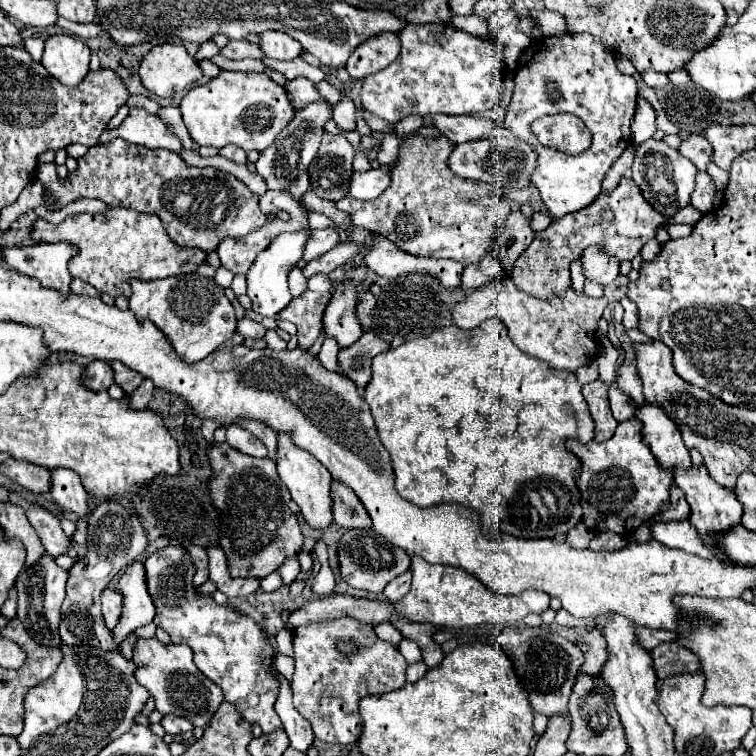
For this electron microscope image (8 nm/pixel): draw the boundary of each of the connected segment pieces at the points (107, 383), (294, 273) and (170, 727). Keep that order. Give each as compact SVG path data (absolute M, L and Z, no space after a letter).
M91 361L81 375L81 383L91 391L105 391L113 385L113 369L105 361Z
M293 267L289 271L289 291L291 291L291 295L299 297L305 291L305 287L307 287L307 279L303 277L303 273L301 273L299 267Z
M165 715L163 721L161 721L163 729L171 735L181 735L181 733L187 733L187 731L193 731L193 725L187 721L187 719L181 719L177 715Z

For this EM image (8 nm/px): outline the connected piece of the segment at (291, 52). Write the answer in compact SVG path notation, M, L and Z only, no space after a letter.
M265 31L261 35L259 47L263 49L263 53L267 57L273 57L273 59L279 59L279 61L295 59L303 51L303 47L301 47L299 41L295 41L293 37L285 35L281 31Z

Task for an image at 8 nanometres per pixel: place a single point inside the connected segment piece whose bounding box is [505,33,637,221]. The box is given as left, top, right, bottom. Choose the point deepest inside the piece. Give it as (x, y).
(577, 74)

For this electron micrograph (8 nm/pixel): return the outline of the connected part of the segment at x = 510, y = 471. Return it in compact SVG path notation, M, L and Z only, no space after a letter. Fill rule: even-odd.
M487 319L475 329L463 331L457 325L443 327L441 331L435 331L429 337L419 337L413 341L403 343L397 349L389 349L379 353L373 359L371 365L373 379L365 387L365 401L371 407L371 415L375 419L375 427L379 433L379 439L383 447L391 455L393 471L395 471L395 489L409 499L415 505L429 507L429 505L441 505L441 503L459 503L465 507L471 507L481 517L481 529L483 535L497 535L497 533L509 533L513 537L523 539L543 539L543 537L555 537L565 535L575 523L581 521L581 507L579 507L579 489L575 485L575 475L579 471L579 461L573 459L573 455L567 451L565 443L567 439L579 439L581 443L587 443L593 439L593 419L589 415L587 403L581 395L581 385L575 379L575 373L569 371L557 371L549 367L545 361L535 359L523 351L519 351L513 341L507 335L505 323L501 319ZM543 493L553 493L553 499L557 503L555 507L555 519L545 521L545 513L549 513L549 507L543 503Z

